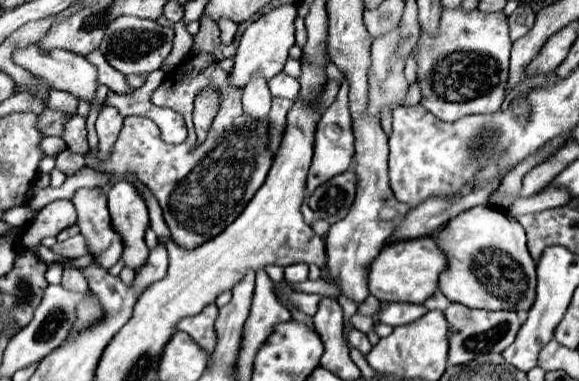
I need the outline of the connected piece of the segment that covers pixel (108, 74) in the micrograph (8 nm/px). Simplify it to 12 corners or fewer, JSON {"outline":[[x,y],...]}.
{"outline":[[91,52],[89,62],[99,70],[99,84],[117,94],[131,92],[125,76]]}

